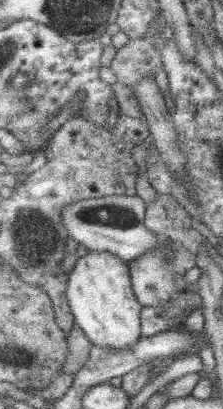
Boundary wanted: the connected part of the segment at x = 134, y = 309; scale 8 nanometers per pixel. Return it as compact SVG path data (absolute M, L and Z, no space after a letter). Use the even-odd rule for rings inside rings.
M90 251L70 274L68 296L76 321L103 349L133 349L144 338L144 305L136 294L132 268L123 257Z

